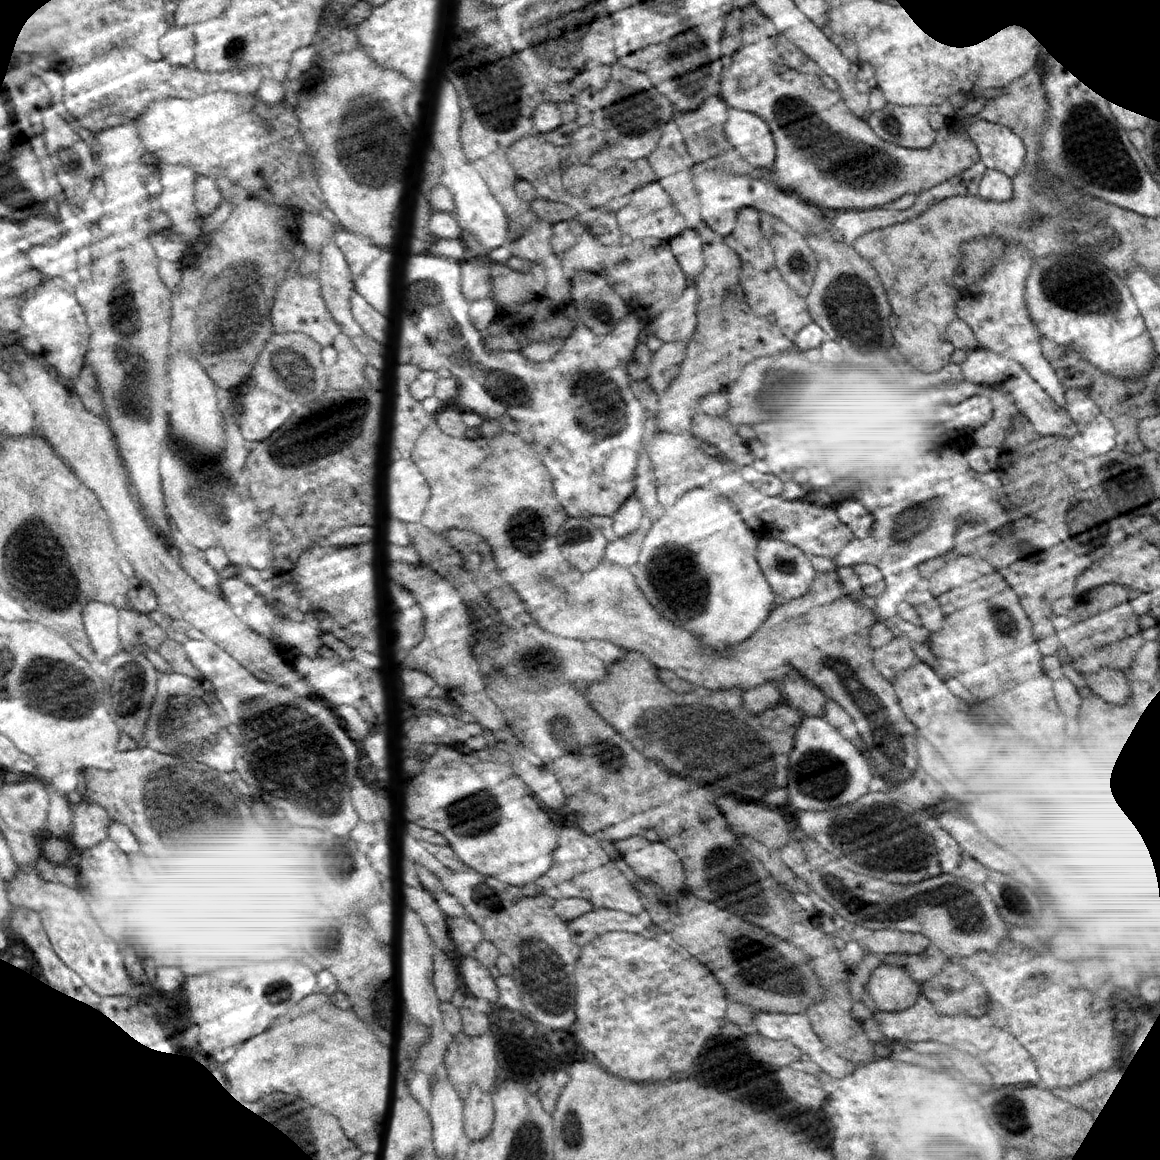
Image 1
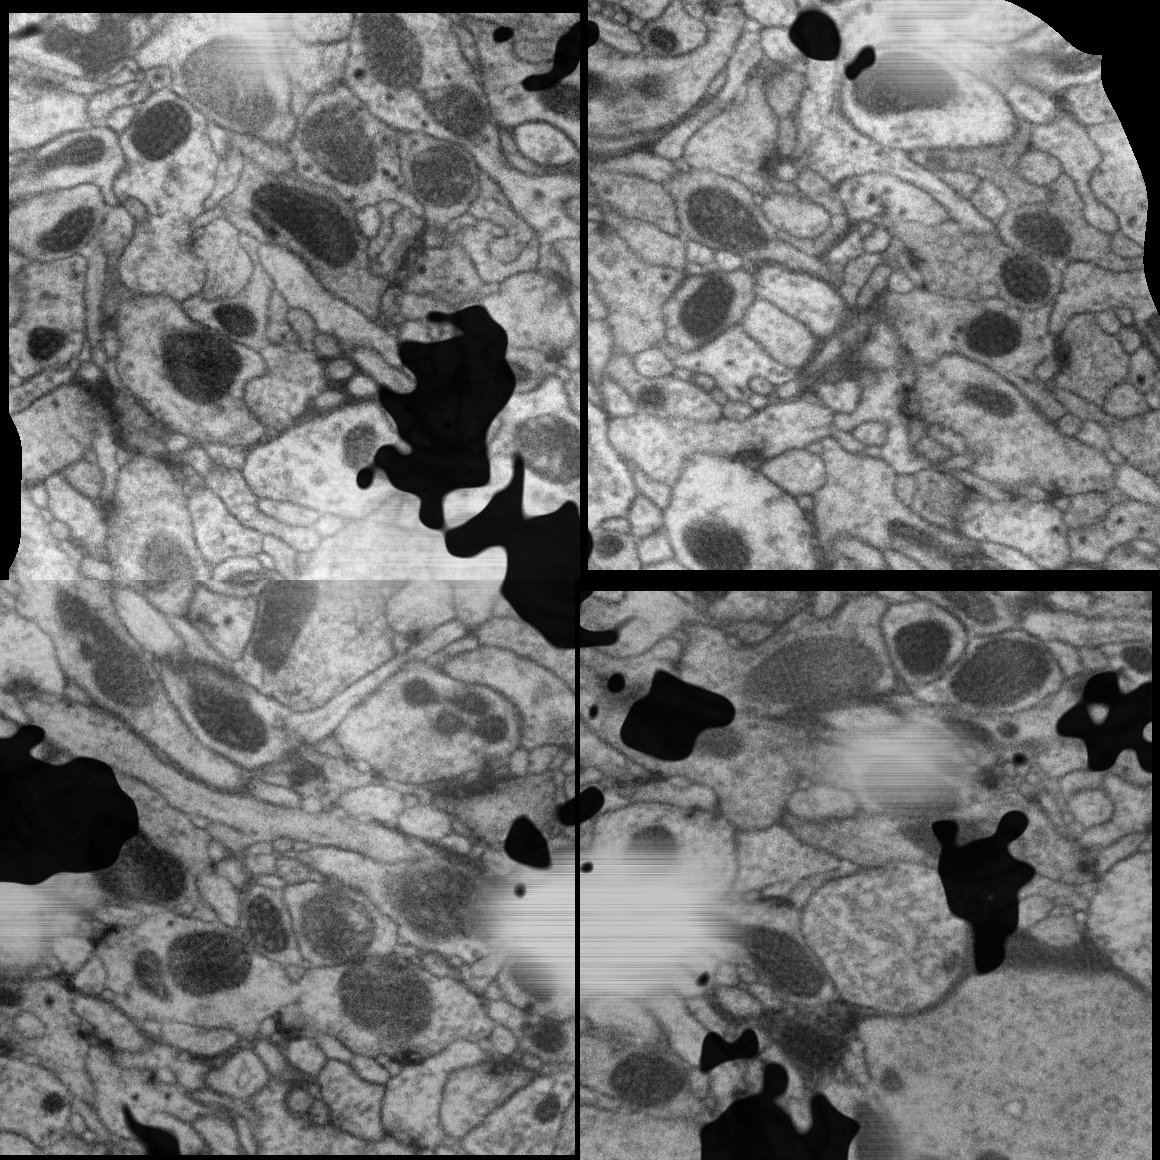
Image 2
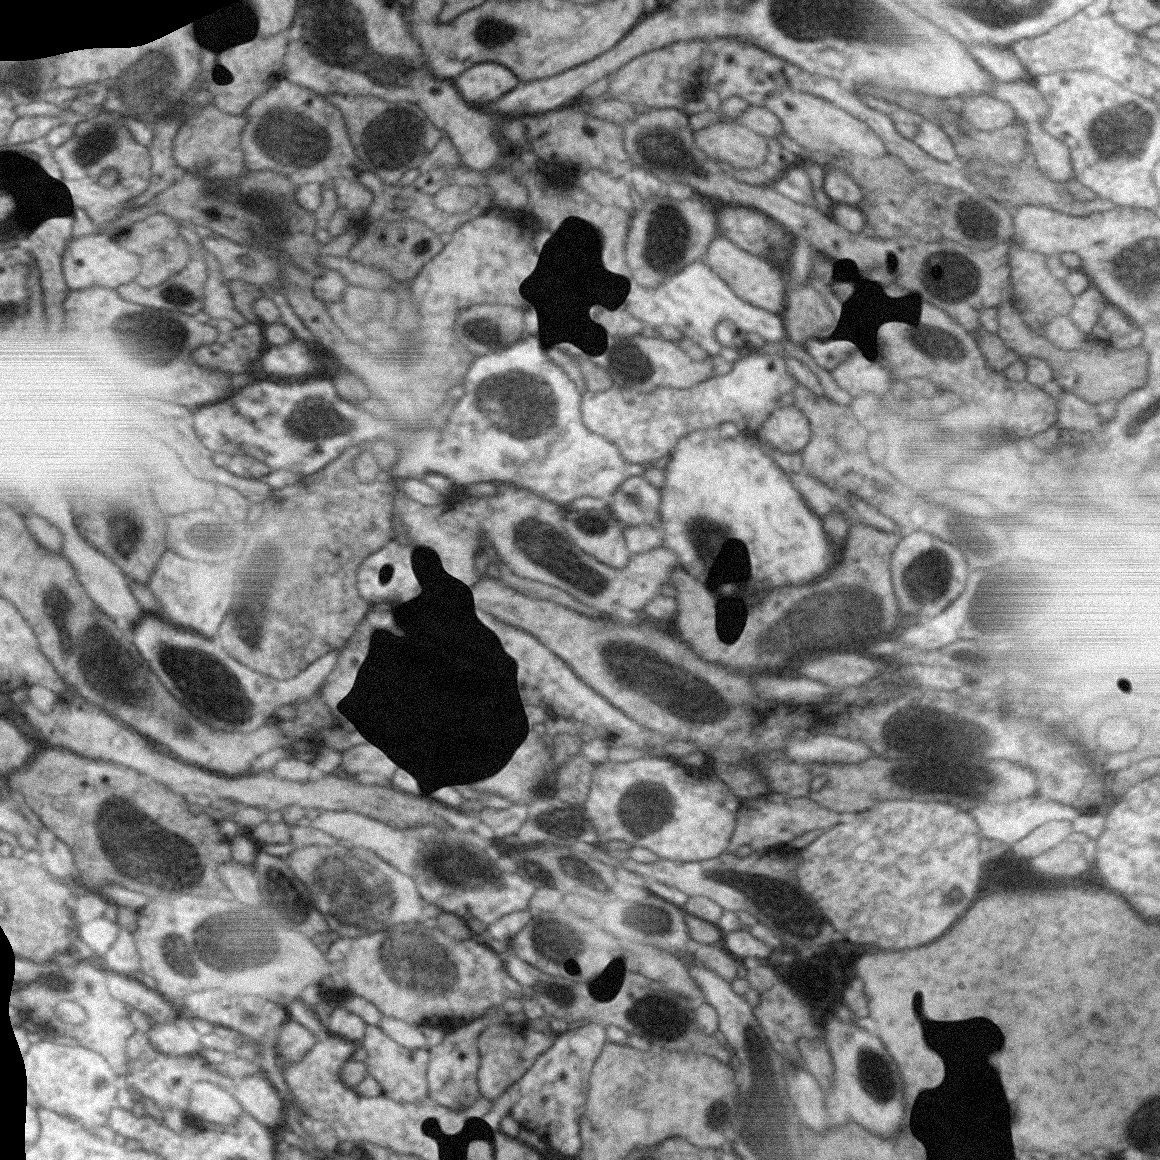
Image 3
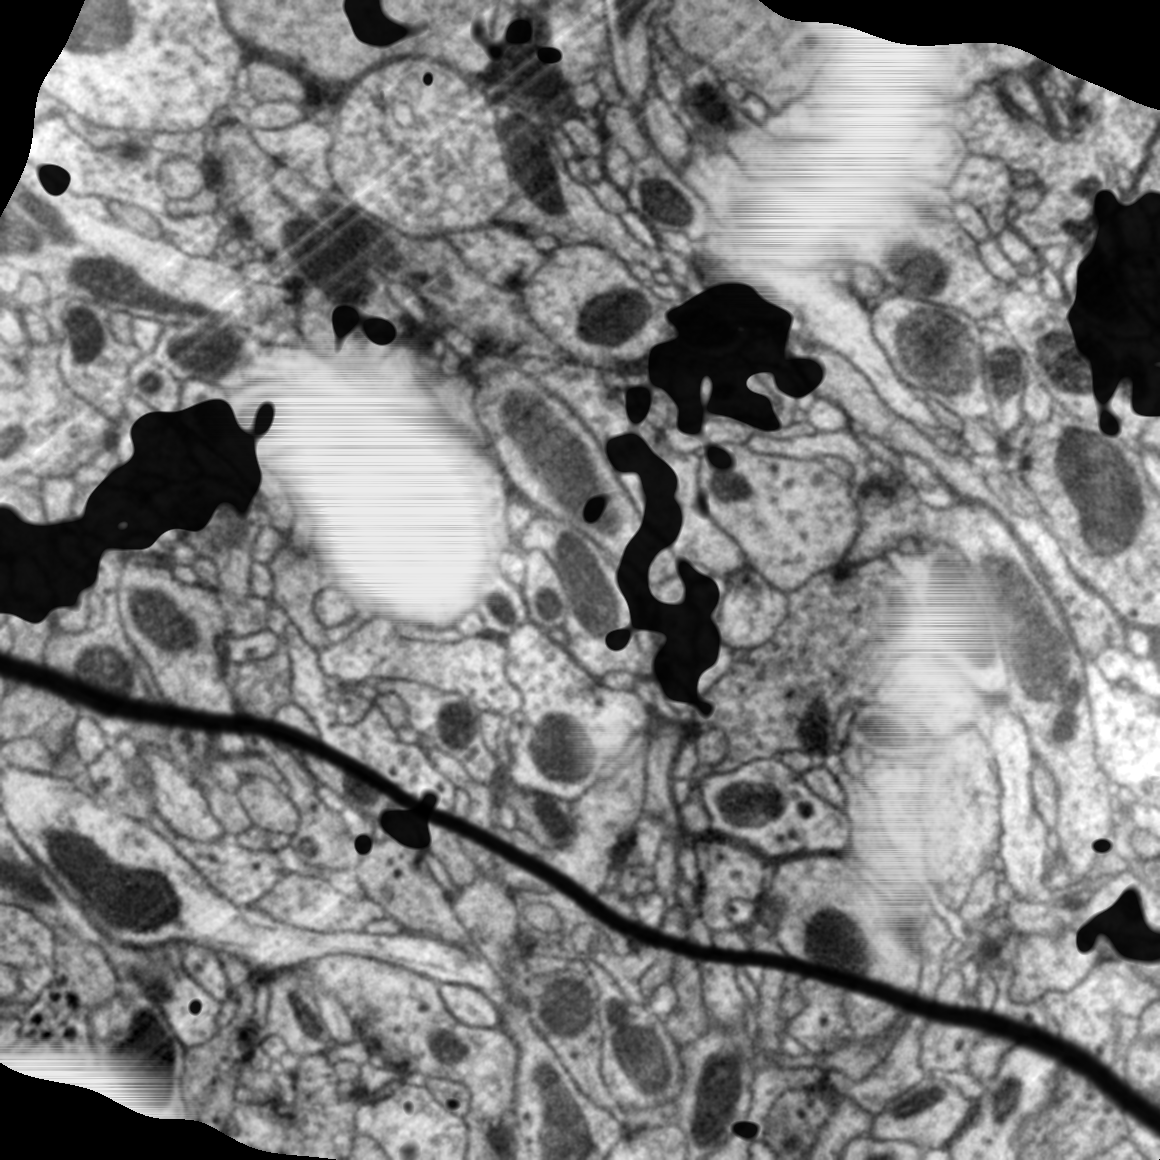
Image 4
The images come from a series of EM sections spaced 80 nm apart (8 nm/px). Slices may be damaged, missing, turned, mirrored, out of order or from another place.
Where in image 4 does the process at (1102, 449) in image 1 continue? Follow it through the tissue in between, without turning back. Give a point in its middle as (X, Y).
(89, 743)

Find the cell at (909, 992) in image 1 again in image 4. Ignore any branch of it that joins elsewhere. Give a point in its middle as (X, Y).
(180, 178)

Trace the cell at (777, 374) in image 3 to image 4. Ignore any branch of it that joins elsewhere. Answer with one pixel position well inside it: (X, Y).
(474, 667)

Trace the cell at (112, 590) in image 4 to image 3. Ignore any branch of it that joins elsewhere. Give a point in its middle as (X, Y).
(963, 281)

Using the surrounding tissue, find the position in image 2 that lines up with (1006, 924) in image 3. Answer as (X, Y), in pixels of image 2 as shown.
(1006, 997)

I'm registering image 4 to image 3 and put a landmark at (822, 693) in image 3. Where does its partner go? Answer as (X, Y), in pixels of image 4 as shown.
(407, 365)

